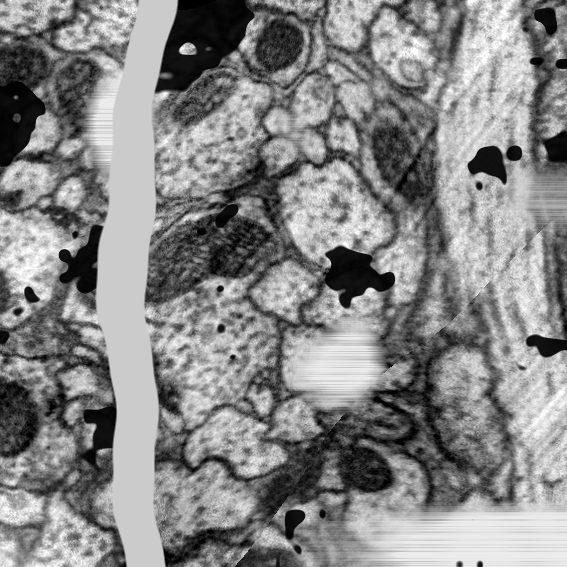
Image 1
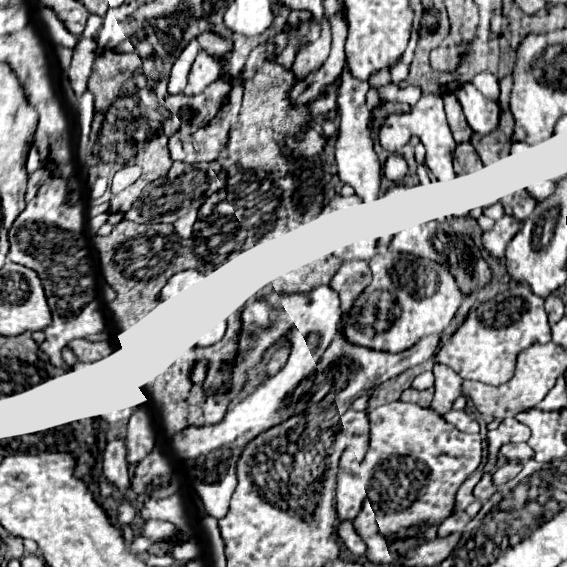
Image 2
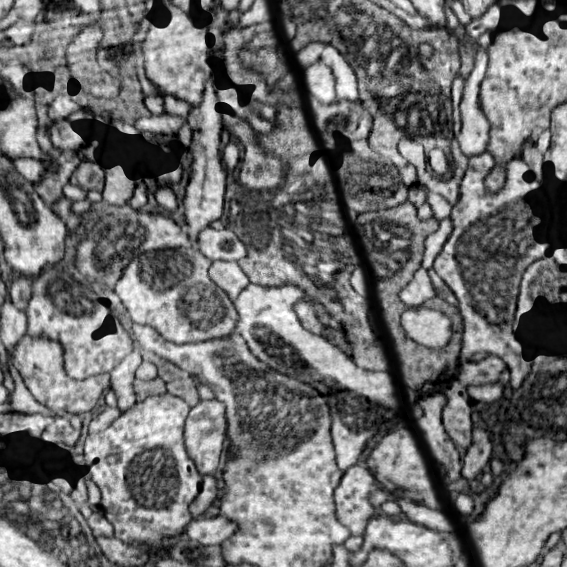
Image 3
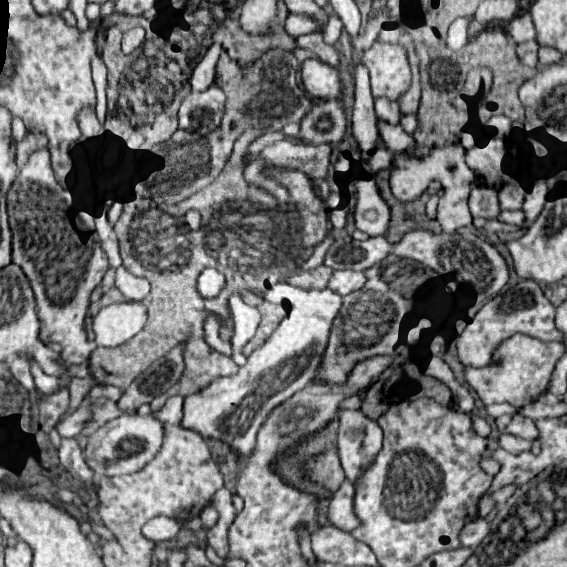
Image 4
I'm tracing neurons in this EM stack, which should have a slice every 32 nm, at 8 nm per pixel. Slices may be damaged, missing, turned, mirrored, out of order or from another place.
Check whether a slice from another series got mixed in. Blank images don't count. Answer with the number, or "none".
1

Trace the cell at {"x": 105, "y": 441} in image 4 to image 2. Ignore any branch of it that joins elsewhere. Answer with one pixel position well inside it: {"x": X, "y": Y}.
{"x": 206, "y": 457}

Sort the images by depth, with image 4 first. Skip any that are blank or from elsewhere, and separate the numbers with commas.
4, 3, 2

